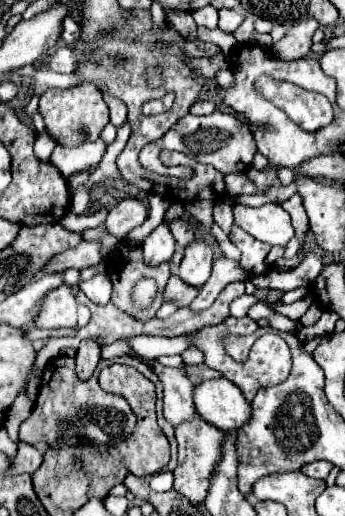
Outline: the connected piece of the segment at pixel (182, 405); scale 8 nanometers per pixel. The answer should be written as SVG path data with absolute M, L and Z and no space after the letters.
M142 359L142 361L146 361L150 367L154 367L154 373L160 377L160 381L164 385L164 417L174 427L178 427L178 425L182 425L186 421L192 421L196 417L194 415L194 405L192 405L192 393L190 393L190 389L194 385L188 381L182 367L180 369L170 369L170 367L160 367L160 363L154 363L154 361L148 361L148 359Z

